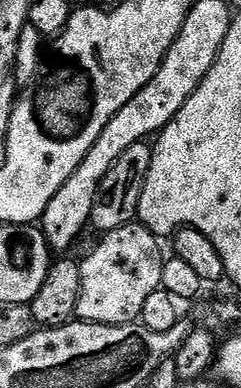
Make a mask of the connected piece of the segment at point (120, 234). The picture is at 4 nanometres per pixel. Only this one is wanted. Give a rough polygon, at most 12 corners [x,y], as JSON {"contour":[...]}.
{"contour":[[139,221],[80,262],[76,318],[131,326],[161,289],[161,239]]}

